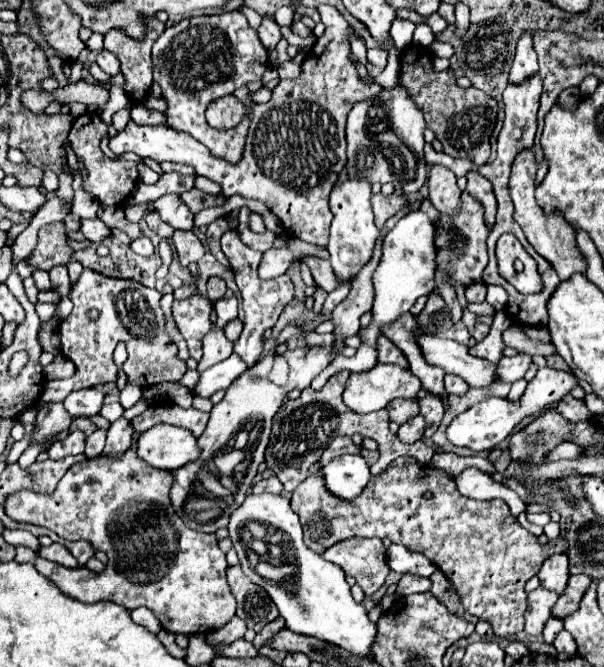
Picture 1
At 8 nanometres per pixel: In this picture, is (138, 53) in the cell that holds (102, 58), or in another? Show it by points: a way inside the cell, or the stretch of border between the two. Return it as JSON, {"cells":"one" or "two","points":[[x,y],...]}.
{"cells":"two","points":[[104,49],[113,52],[119,58],[121,64],[121,72]]}

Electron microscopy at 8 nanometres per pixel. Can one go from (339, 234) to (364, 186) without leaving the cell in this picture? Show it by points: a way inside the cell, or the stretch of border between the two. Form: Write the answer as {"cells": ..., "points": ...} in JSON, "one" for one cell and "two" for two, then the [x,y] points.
{"cells":"one","points":[[350,210]]}

